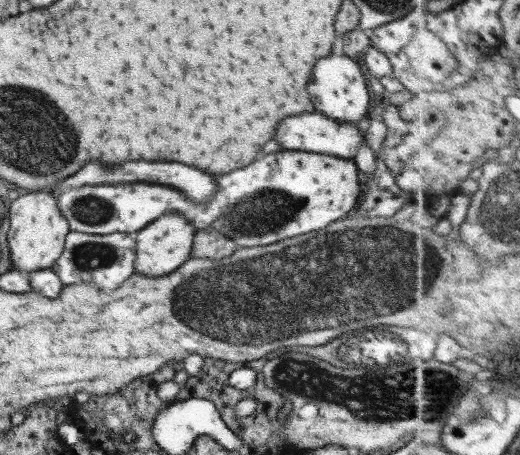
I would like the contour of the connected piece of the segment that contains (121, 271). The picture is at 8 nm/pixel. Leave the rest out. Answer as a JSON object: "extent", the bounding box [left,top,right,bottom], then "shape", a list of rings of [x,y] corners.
{"extent":[51,231,136,290],"shape":[[[69,231],[62,254],[51,266],[54,274],[68,286],[80,282],[93,282],[100,290],[116,290],[135,272],[136,233],[86,234]]]}

